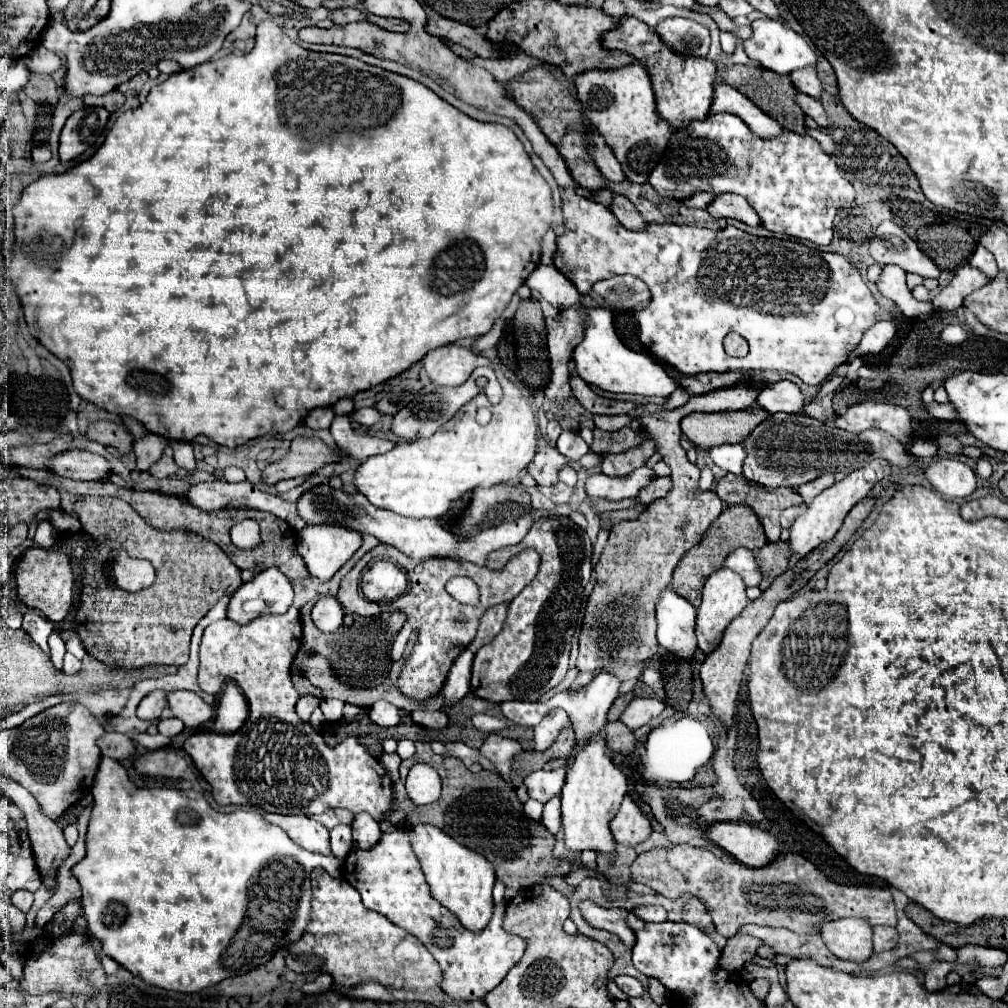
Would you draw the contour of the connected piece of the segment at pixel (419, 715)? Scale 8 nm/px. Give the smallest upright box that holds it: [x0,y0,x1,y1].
[412,709,448,729]

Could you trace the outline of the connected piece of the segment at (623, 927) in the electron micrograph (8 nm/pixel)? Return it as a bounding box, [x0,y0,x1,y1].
[578,899,636,949]

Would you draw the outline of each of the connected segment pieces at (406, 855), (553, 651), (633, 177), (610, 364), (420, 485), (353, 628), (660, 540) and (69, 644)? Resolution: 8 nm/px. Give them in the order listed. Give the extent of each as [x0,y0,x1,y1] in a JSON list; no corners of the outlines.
[[344,831,524,1001],[470,517,592,703],[574,63,670,183],[574,307,678,397],[352,371,538,517],[300,603,404,689],[576,387,758,671],[66,631,86,661]]

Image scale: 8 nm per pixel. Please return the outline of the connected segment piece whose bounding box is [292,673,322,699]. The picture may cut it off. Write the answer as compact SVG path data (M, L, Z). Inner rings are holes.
M294 673L292 679L294 679L294 685L300 691L300 695L314 695L314 697L322 699L322 691L318 687L314 687L302 673Z

